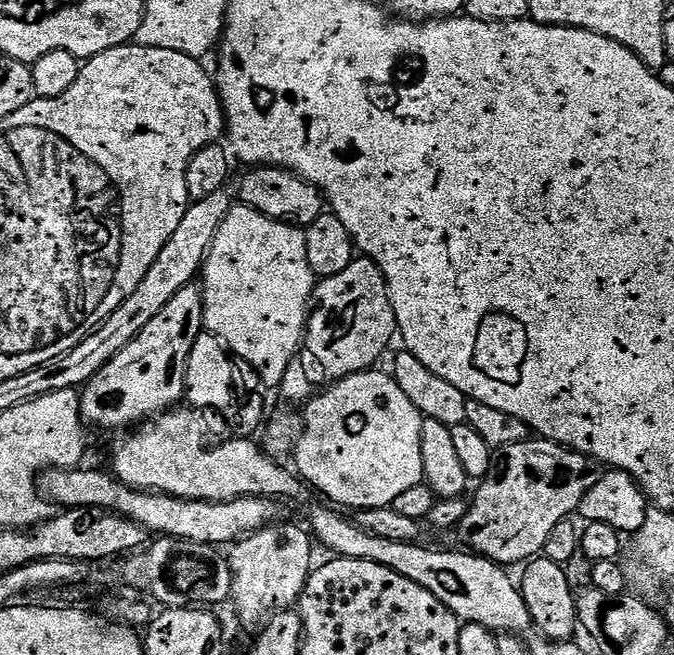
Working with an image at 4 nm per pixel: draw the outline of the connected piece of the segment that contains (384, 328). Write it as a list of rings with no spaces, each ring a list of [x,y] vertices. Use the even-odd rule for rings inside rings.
[[[367,258],[353,259],[342,274],[325,276],[317,283],[314,293],[314,307],[308,317],[308,327],[304,330],[304,343],[296,357],[290,362],[286,374],[282,378],[278,395],[292,404],[303,406],[321,390],[327,389],[339,380],[345,380],[356,372],[367,372],[372,364],[388,348],[392,336],[397,335],[394,310],[390,306],[388,287],[384,275],[378,265]]]

